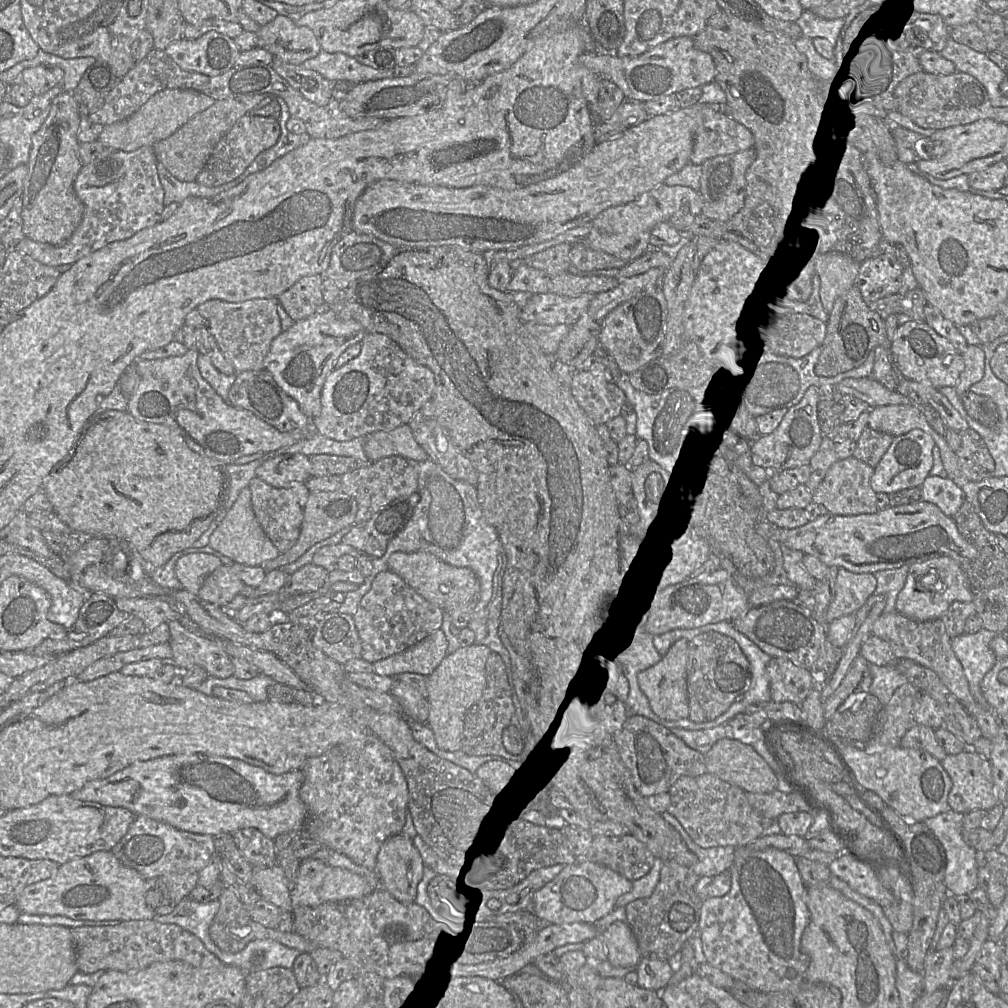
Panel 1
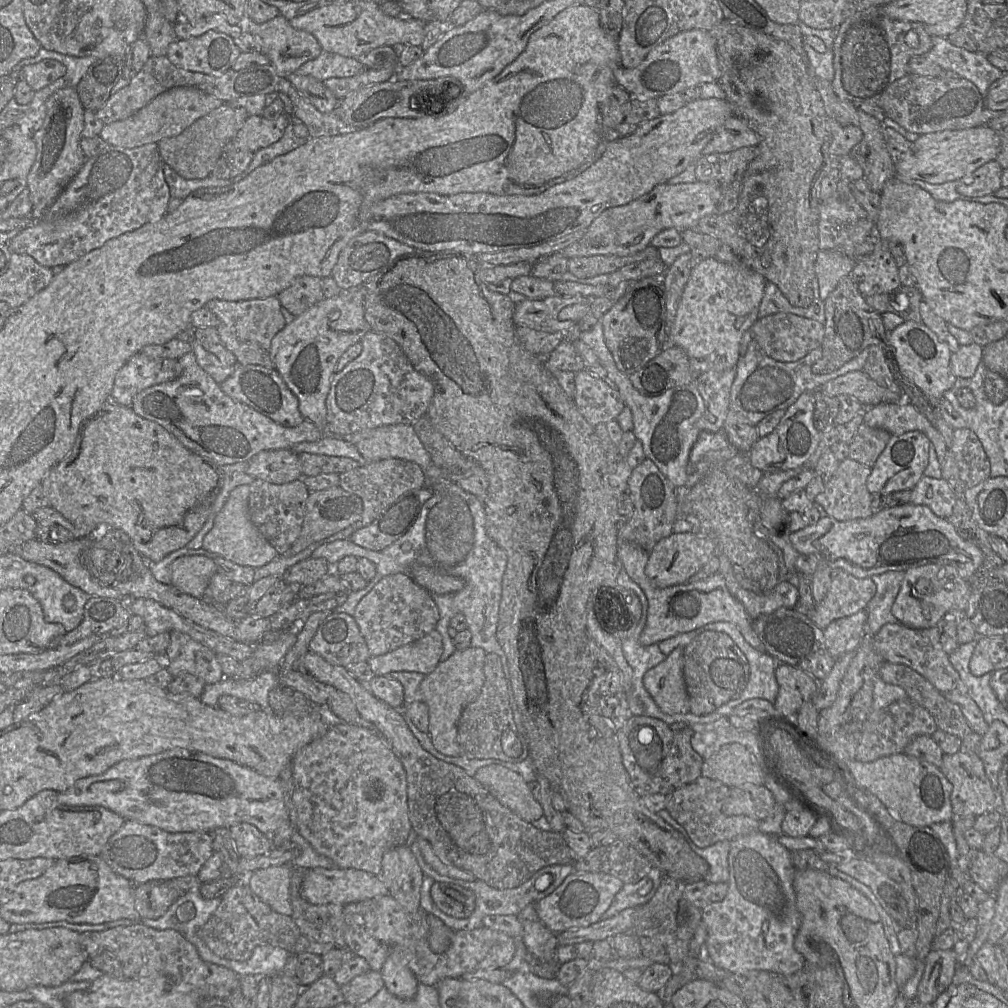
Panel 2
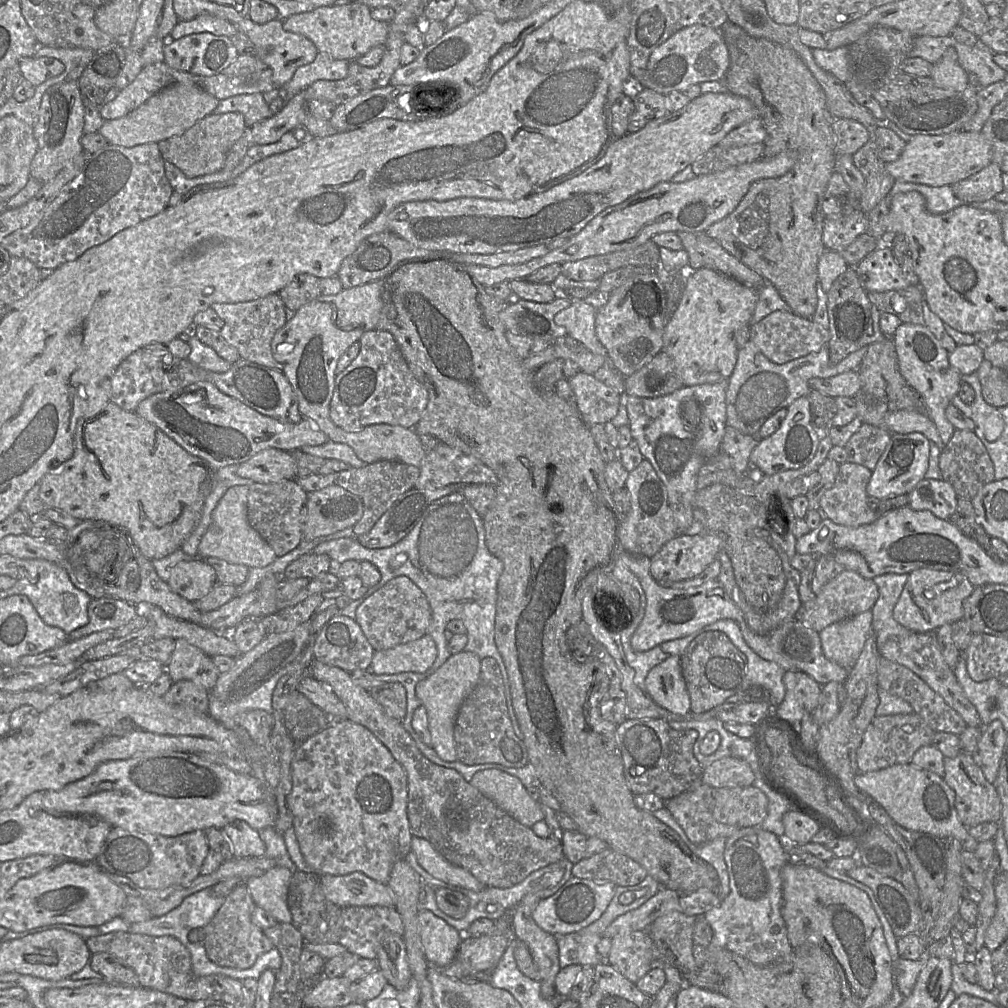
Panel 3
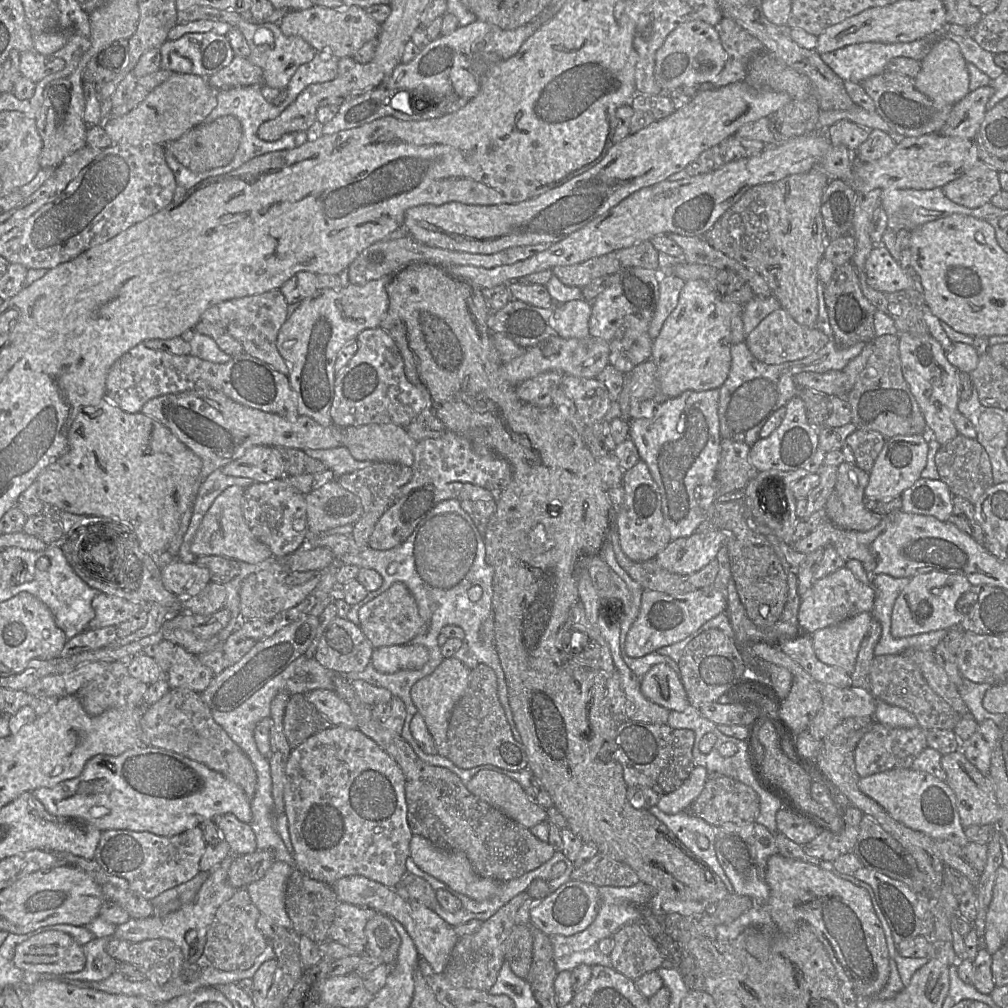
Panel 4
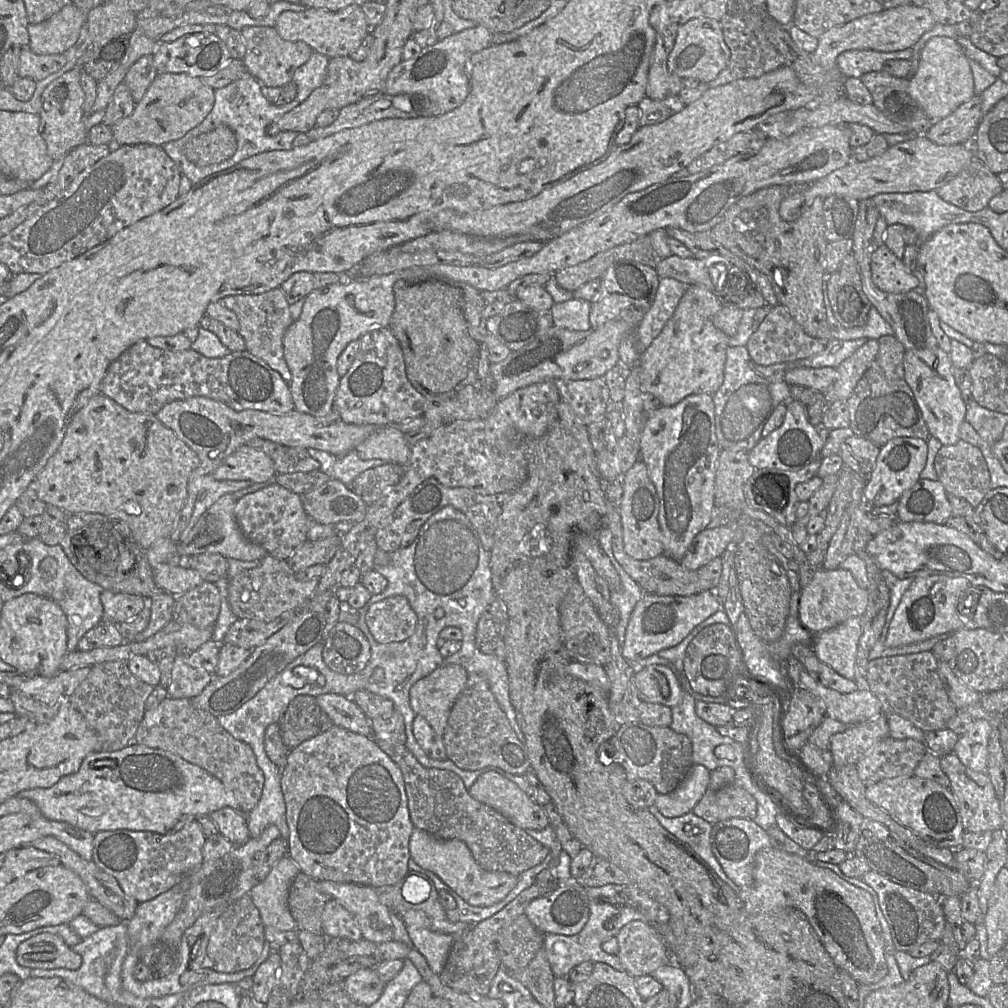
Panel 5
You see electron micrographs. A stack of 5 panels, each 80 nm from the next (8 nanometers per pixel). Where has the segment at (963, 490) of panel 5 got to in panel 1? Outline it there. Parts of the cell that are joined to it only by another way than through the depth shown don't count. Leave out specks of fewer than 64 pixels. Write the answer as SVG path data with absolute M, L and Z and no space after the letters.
M974 430L958 431L961 447L955 452L963 476L972 482L994 477L995 463L983 439Z

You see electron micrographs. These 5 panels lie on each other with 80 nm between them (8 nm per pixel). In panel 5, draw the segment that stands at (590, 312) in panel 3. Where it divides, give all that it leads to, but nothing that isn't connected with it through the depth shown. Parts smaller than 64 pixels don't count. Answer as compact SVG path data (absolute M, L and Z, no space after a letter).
M578 298L554 303L550 310L552 323L557 327L574 331L589 330L591 305L591 301Z

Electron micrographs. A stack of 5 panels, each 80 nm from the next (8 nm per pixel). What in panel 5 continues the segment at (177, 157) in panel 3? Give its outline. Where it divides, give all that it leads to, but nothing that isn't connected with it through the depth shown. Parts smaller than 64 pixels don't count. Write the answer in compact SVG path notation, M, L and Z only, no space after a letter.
M226 125L191 138L183 153L188 161L199 167L221 163L232 157L237 149L234 132Z

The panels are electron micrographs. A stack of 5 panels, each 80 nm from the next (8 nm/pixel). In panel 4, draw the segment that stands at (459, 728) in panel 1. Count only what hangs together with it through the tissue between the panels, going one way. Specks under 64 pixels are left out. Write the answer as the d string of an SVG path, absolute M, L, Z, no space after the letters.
M455 657L444 658L442 663L429 675L416 681L410 695L417 712L421 714L431 734L437 754L447 758L449 746L447 740L448 725L452 710L466 691L471 670Z

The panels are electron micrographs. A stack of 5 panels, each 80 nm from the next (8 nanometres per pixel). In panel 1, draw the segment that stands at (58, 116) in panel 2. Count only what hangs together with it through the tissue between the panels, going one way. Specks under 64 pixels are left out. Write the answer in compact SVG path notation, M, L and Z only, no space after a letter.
M62 93L52 100L48 117L32 135L28 172L20 198L22 232L33 241L61 246L71 238L83 218L84 205L74 191L75 178L83 167L77 139L80 121L73 94Z

